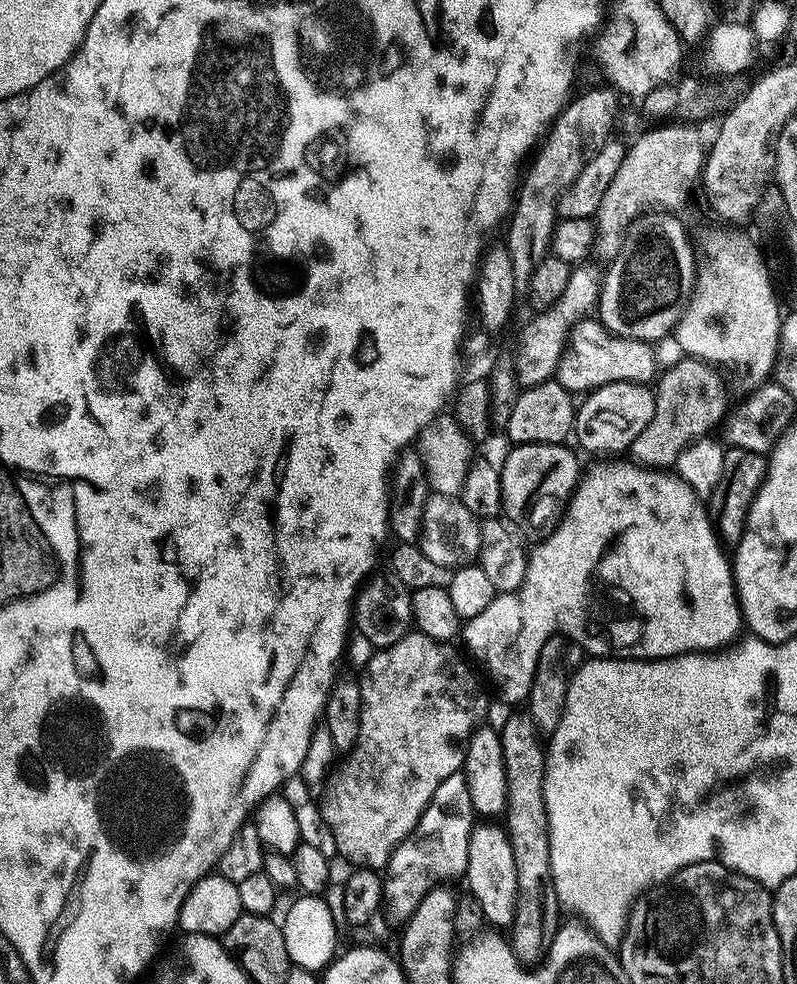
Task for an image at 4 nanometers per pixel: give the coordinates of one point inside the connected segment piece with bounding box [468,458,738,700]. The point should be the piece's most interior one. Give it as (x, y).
(617, 507)

